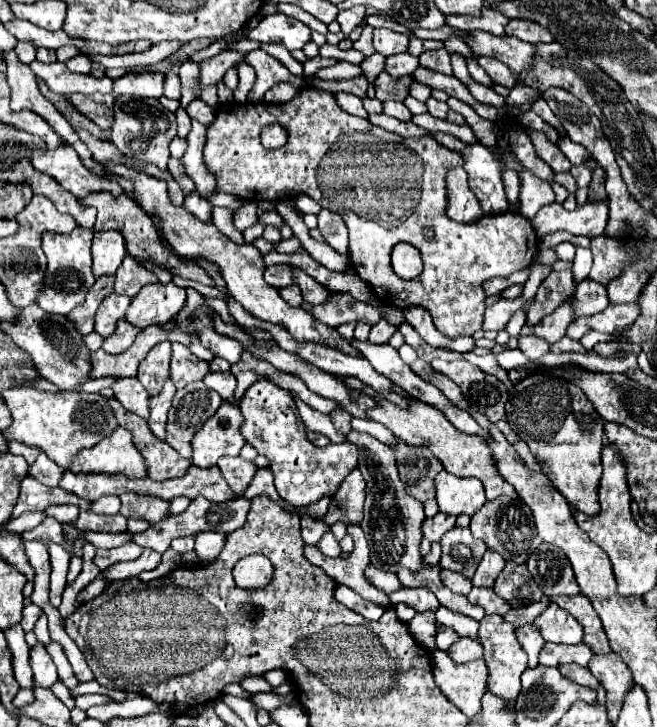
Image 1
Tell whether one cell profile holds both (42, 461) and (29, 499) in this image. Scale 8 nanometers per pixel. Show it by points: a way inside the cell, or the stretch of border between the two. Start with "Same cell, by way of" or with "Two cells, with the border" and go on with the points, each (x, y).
Two cells, with the border (28, 474), (31, 477), (37, 479), (39, 483), (42, 483), (47, 487), (58, 486)

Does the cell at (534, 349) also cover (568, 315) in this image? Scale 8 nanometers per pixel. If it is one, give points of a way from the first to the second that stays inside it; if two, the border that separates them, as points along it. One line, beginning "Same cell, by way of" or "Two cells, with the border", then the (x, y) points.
Two cells, with the border (526, 336), (530, 334), (538, 335), (539, 337), (546, 339), (551, 345)

